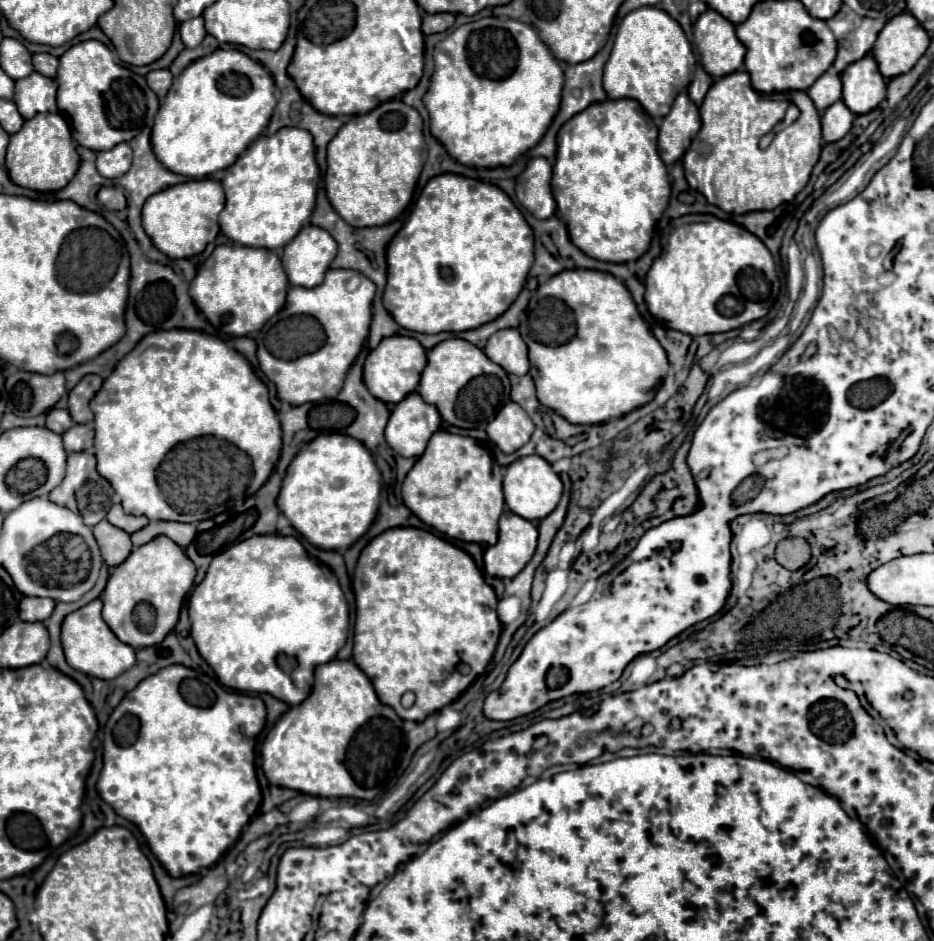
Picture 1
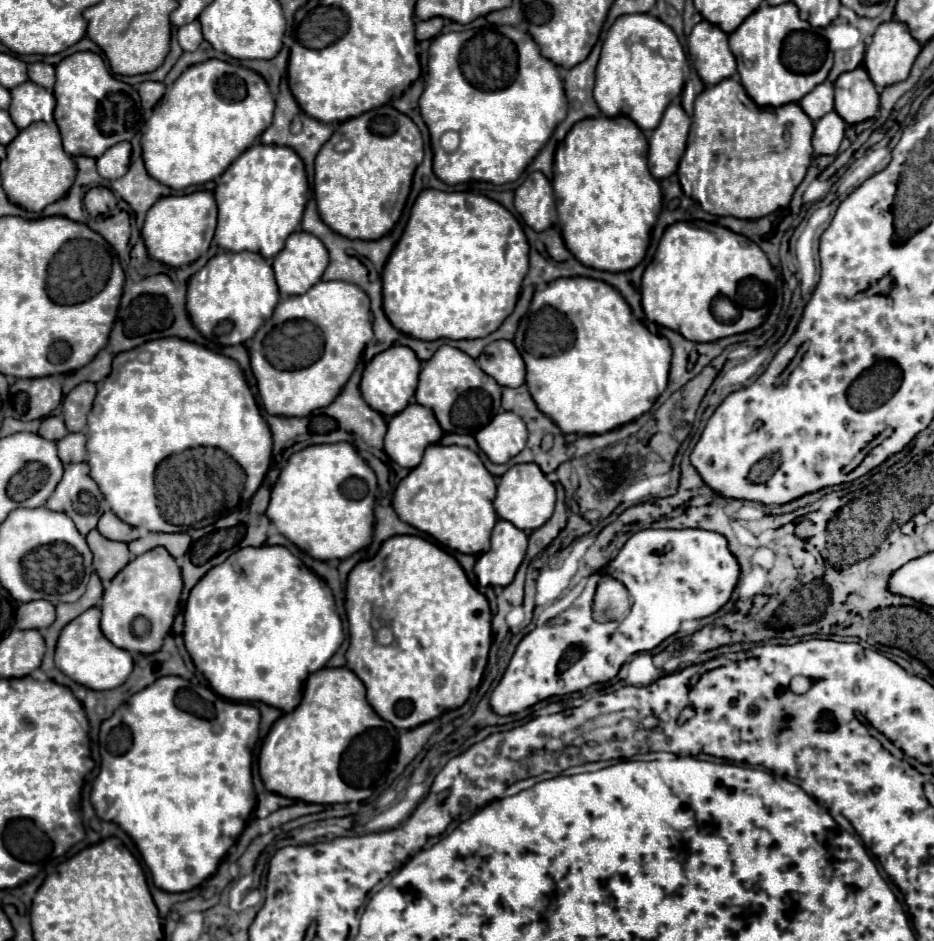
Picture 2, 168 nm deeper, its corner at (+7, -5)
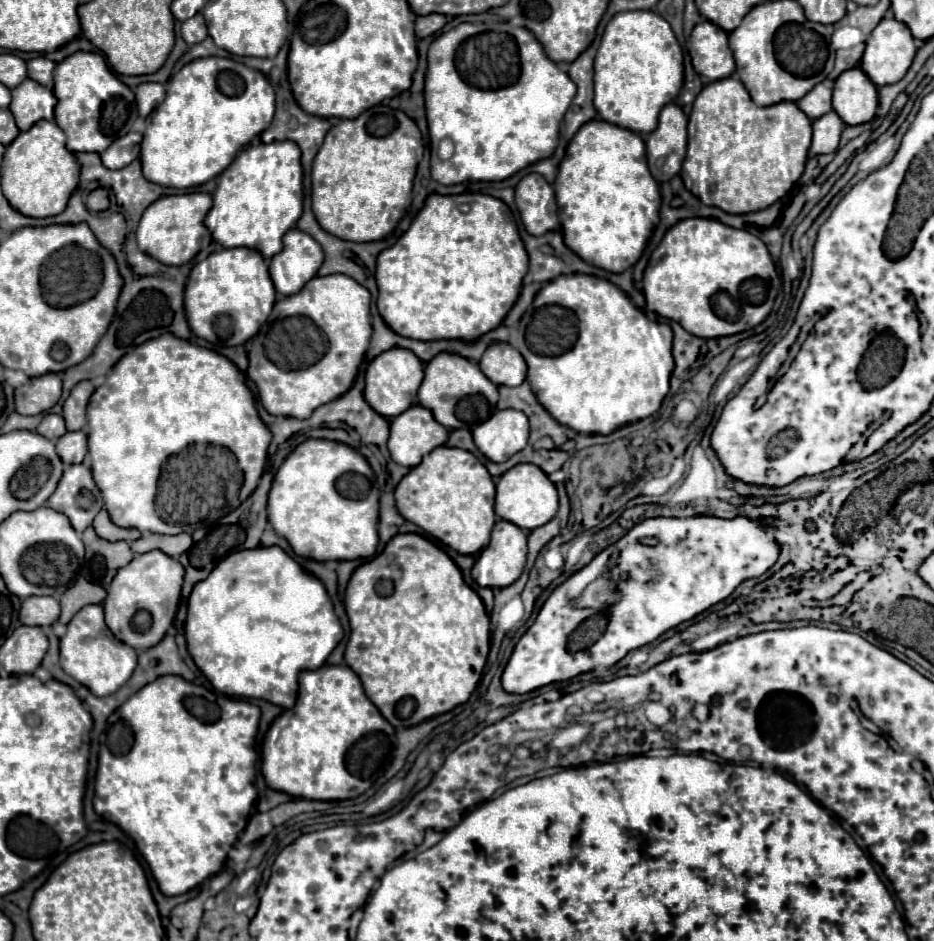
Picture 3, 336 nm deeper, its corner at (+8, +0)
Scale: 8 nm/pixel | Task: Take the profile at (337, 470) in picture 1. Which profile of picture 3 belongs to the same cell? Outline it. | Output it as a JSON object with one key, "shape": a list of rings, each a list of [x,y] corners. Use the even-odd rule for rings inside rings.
{"shape":[[[327,439],[303,441],[279,467],[267,503],[269,523],[289,541],[301,557],[359,559],[371,557],[377,549],[379,491],[375,473],[367,459],[345,443]]]}

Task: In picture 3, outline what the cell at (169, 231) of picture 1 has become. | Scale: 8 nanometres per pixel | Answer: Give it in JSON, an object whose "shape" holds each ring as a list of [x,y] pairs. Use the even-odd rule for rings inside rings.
{"shape":[[[185,193],[185,195],[169,195],[159,197],[151,203],[137,227],[137,245],[143,253],[165,265],[183,265],[189,263],[201,249],[201,239],[207,233],[205,217],[211,209],[209,193]]]}

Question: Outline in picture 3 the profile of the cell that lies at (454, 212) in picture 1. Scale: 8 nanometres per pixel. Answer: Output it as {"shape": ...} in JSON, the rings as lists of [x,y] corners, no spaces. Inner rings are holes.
{"shape":[[[431,193],[425,199],[423,209],[411,221],[411,227],[397,239],[395,245],[387,247],[377,257],[377,271],[375,271],[375,279],[377,279],[377,287],[379,287],[377,309],[379,309],[379,315],[385,319],[385,323],[395,333],[399,333],[403,337],[419,339],[419,341],[433,341],[433,339],[463,339],[463,341],[473,341],[479,335],[483,335],[483,333],[499,327],[499,323],[505,319],[507,311],[517,301],[523,277],[527,273],[527,265],[529,265],[529,257],[527,257],[527,251],[525,251],[523,241],[519,237],[517,223],[513,219],[511,209],[503,201],[499,201],[499,199],[491,197],[491,195],[483,195],[483,193],[461,193],[461,195],[439,195],[439,193]]]}

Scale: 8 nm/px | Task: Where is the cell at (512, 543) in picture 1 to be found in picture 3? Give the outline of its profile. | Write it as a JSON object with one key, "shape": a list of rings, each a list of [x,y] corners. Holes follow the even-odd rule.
{"shape":[[[499,519],[493,527],[489,545],[481,551],[481,555],[477,555],[471,575],[481,587],[509,587],[521,575],[525,555],[527,555],[527,533],[515,523]]]}

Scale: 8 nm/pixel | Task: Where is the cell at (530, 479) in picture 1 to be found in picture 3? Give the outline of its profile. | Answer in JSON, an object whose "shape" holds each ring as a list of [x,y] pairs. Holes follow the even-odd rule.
{"shape":[[[519,463],[515,467],[511,467],[507,473],[503,473],[497,479],[497,497],[495,497],[495,513],[501,519],[507,519],[511,523],[515,523],[521,529],[535,529],[545,525],[549,519],[553,519],[553,515],[557,513],[557,489],[555,485],[549,481],[549,477],[531,463]]]}

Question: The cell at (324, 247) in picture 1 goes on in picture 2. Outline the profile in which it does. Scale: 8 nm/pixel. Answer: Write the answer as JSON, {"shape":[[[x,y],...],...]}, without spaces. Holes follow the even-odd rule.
{"shape":[[[294,232],[272,262],[280,294],[286,296],[304,294],[322,278],[326,266],[328,252],[324,244],[308,232]]]}

